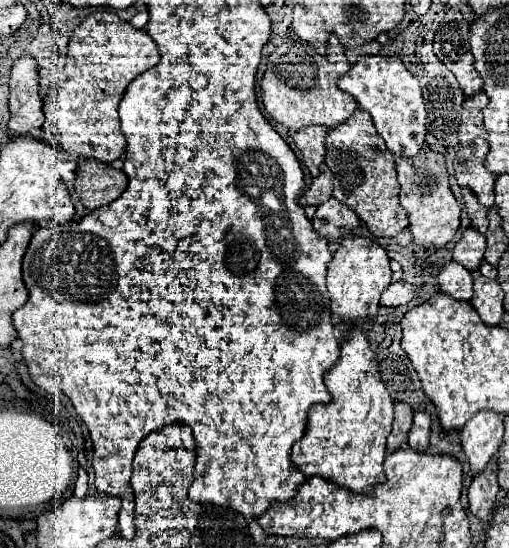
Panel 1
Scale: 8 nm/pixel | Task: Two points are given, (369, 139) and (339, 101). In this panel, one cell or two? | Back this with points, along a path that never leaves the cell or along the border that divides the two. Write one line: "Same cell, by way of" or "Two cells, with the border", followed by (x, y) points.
Two cells, with the border (328, 130), (338, 128), (341, 124), (343, 124), (345, 120), (351, 118), (351, 116), (353, 116), (353, 114), (355, 113), (355, 110), (358, 109)

